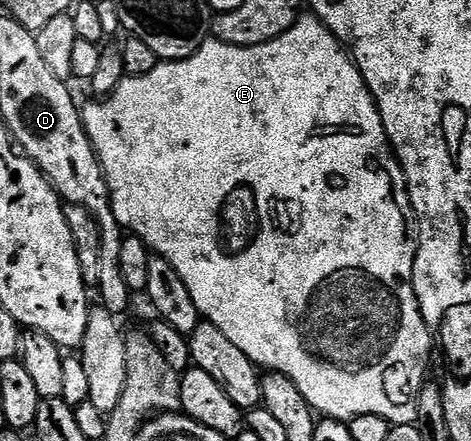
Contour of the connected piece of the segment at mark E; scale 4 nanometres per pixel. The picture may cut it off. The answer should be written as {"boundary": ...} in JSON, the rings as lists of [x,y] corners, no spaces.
{"boundary":[[[302,16],[289,28],[286,33],[271,39],[266,45],[256,45],[255,47],[235,47],[222,41],[212,39],[203,42],[199,51],[182,61],[166,61],[157,64],[152,71],[142,77],[126,76],[124,81],[119,83],[119,87],[114,93],[108,94],[107,99],[93,99],[89,106],[81,109],[81,119],[85,122],[85,130],[93,144],[93,150],[97,152],[98,159],[101,160],[101,169],[105,173],[105,178],[109,184],[109,198],[115,211],[115,219],[121,224],[122,230],[128,231],[132,236],[143,239],[143,243],[148,245],[150,250],[156,256],[167,259],[175,271],[187,283],[187,291],[191,291],[191,299],[195,299],[195,307],[201,313],[202,318],[219,327],[247,359],[251,359],[253,364],[265,371],[282,373],[307,399],[307,403],[322,418],[332,419],[334,421],[350,422],[359,415],[379,415],[387,419],[393,425],[412,425],[417,419],[417,396],[421,393],[422,385],[426,384],[425,368],[429,365],[429,352],[435,345],[435,337],[429,328],[429,324],[423,319],[419,299],[415,295],[413,286],[413,268],[417,258],[419,248],[418,238],[415,236],[415,229],[409,226],[409,217],[411,221],[411,206],[409,203],[409,190],[405,187],[405,173],[401,169],[400,163],[397,162],[397,154],[392,145],[390,145],[381,112],[377,109],[377,104],[373,101],[369,89],[365,86],[363,75],[358,71],[357,64],[354,63],[352,56],[343,48],[340,41],[337,40],[331,30],[315,16]]]}

